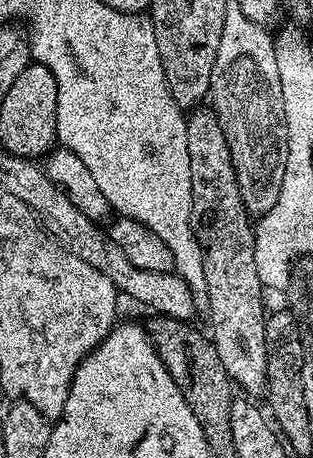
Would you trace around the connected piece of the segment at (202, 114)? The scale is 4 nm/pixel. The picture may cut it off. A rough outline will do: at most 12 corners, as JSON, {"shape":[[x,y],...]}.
{"shape":[[208,107],[188,113],[191,226],[230,380],[267,378],[254,221]]}

